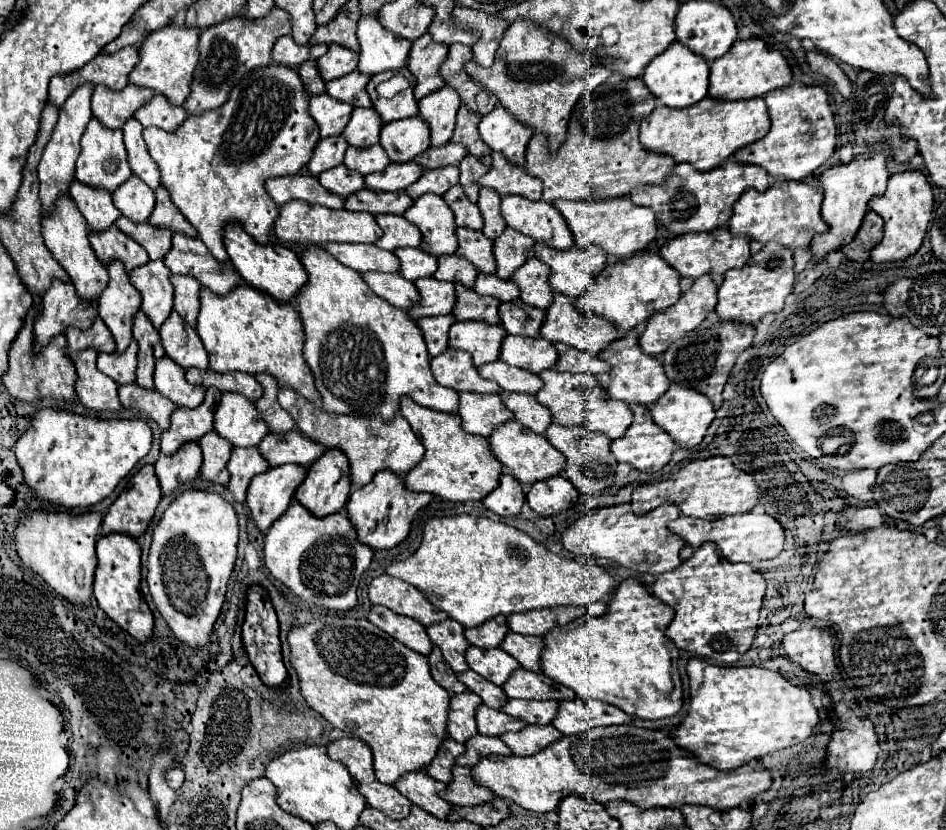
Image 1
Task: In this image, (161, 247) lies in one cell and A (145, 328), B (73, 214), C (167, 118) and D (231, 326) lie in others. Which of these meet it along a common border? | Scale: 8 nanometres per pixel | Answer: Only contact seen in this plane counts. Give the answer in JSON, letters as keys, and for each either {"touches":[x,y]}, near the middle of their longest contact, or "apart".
{"A":"apart","B":"apart","C":"apart","D":"apart"}

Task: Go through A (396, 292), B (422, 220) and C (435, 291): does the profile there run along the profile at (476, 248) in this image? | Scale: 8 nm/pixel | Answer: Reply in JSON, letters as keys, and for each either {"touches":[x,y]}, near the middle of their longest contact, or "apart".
{"A":"apart","B":{"touches":[457,240]},"C":"apart"}

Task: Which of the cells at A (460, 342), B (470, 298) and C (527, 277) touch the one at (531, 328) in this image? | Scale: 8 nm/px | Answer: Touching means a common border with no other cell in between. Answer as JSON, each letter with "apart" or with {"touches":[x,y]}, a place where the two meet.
{"A":{"touches":[504,328]},"B":{"touches":[498,313]},"C":{"touches":[531,305]}}

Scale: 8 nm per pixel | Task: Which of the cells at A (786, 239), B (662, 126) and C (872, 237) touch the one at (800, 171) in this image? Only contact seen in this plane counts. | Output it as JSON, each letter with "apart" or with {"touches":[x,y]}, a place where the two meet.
{"A":{"touches":[787,179]},"B":{"touches":[762,136]},"C":"apart"}

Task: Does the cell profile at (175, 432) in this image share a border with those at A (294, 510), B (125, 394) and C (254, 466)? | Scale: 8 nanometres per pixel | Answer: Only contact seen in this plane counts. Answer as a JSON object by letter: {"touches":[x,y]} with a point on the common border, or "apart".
{"A":"apart","B":{"touches":[169,420]},"C":"apart"}

